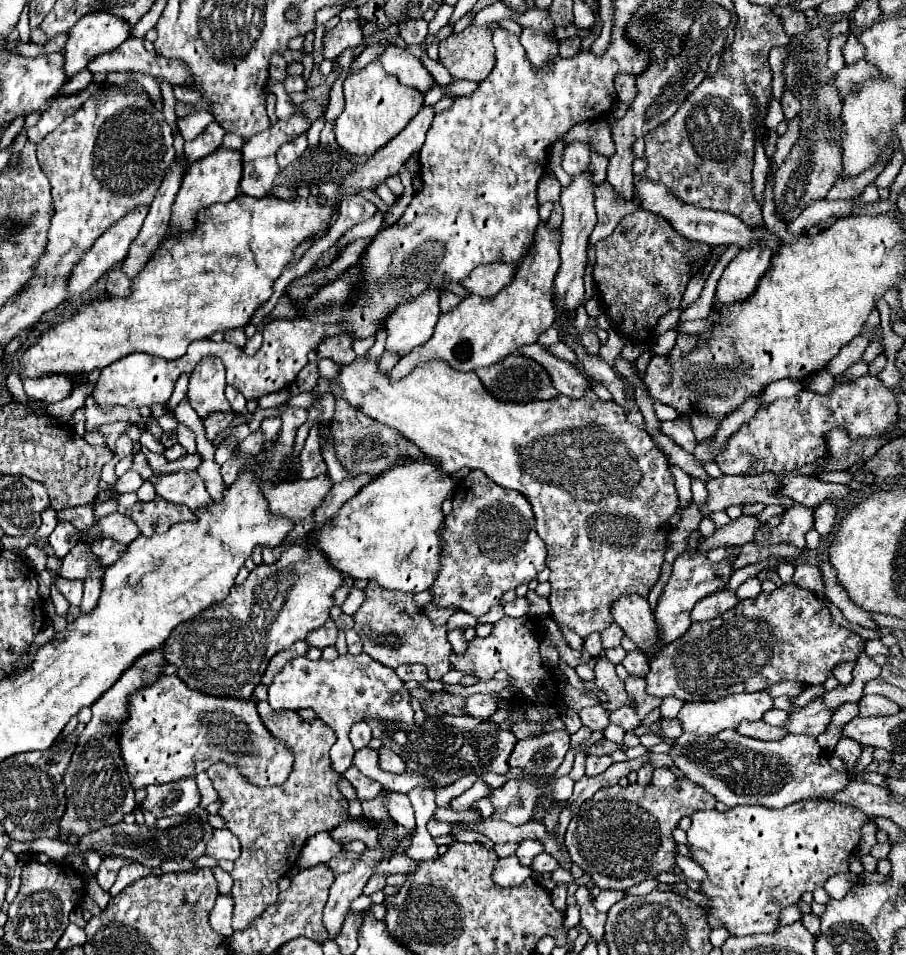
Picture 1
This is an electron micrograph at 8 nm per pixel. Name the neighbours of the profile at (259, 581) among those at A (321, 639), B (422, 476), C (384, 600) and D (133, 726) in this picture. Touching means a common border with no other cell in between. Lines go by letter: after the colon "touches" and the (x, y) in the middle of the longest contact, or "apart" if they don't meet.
A: touches (317, 628)
B: touches (329, 561)
C: apart
D: touches (207, 693)

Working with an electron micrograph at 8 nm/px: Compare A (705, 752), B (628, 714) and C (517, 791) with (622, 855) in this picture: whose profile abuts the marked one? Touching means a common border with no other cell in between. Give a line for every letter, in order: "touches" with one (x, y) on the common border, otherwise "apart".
A: touches (701, 786)
B: apart
C: apart

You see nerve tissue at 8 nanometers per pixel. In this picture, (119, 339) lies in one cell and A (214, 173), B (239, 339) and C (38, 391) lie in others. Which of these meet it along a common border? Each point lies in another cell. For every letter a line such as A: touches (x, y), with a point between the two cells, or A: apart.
A: touches (203, 211)
B: touches (234, 328)
C: touches (47, 374)

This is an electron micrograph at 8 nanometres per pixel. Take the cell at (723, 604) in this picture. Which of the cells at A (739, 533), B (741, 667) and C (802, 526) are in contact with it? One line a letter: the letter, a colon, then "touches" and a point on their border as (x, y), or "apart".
A: apart
B: touches (718, 614)
C: apart

